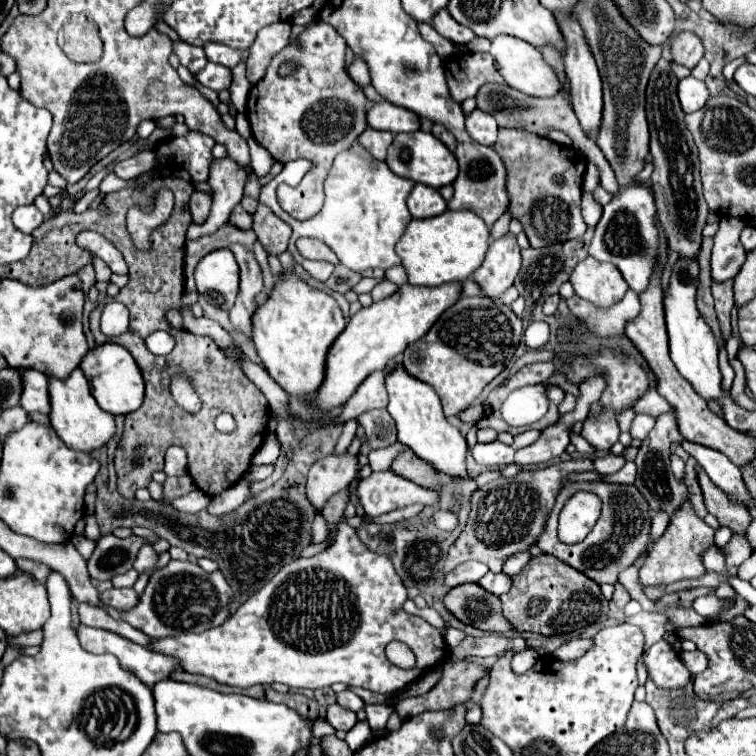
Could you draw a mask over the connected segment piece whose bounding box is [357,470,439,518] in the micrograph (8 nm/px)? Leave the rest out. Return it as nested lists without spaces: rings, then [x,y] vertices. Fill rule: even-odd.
[[[391,470],[375,472],[369,478],[363,478],[357,486],[357,496],[365,516],[369,518],[375,518],[385,512],[405,508],[417,502],[423,506],[431,506],[439,500],[439,494],[435,490],[417,486],[415,482],[409,482],[393,474]]]

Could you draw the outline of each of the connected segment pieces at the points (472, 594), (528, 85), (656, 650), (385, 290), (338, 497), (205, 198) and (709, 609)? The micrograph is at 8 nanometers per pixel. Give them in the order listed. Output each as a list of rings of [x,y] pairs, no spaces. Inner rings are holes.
[[[461,584],[443,598],[445,608],[463,624],[487,632],[507,632],[511,624],[501,614],[501,600],[477,584]]]
[[[495,36],[493,44],[491,44],[491,56],[495,58],[497,70],[501,72],[505,82],[511,88],[515,88],[527,96],[551,98],[561,90],[561,82],[559,82],[555,70],[543,60],[541,50],[535,48],[533,44],[527,44],[525,40],[519,40],[515,36]]]
[[[665,640],[655,642],[647,652],[643,652],[643,664],[657,688],[677,690],[687,686],[691,680],[691,672],[683,664],[679,652]]]
[[[385,280],[385,282],[379,282],[379,284],[373,288],[371,296],[373,296],[373,300],[383,300],[383,298],[395,294],[395,292],[397,292],[397,290],[395,290],[395,284],[389,282],[389,280]]]
[[[339,492],[339,494],[335,494],[327,504],[325,504],[325,508],[323,508],[323,518],[325,518],[325,522],[327,522],[327,528],[329,528],[329,534],[327,534],[327,540],[325,542],[331,542],[331,538],[333,538],[333,530],[335,530],[335,526],[337,526],[337,522],[341,520],[341,514],[343,514],[343,510],[345,510],[345,502],[347,502],[347,492]]]
[[[193,192],[191,196],[191,214],[193,214],[193,222],[203,224],[209,216],[211,210],[211,196],[205,192]]]
[[[715,594],[713,596],[701,596],[693,602],[693,610],[697,614],[701,614],[703,618],[711,618],[715,614],[719,614],[723,608],[731,606],[735,602],[735,598],[717,598]]]

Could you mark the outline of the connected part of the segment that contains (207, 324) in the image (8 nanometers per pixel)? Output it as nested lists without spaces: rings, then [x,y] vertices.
[[[185,306],[183,308],[183,328],[189,330],[189,332],[193,332],[193,334],[211,336],[221,350],[227,350],[231,346],[237,348],[237,344],[233,340],[225,340],[225,328],[221,328],[219,322],[215,322],[211,318],[205,318],[205,316],[195,318],[193,312],[191,312],[191,306]]]

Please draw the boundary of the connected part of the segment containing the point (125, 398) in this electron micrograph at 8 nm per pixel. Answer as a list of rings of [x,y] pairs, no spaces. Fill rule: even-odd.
[[[117,344],[97,346],[97,348],[87,352],[87,356],[79,364],[79,368],[83,370],[83,374],[89,380],[93,398],[97,400],[97,404],[105,412],[109,412],[109,414],[129,414],[143,404],[143,396],[145,396],[143,376],[139,372],[139,366],[135,364],[133,356],[125,348],[119,348]]]

